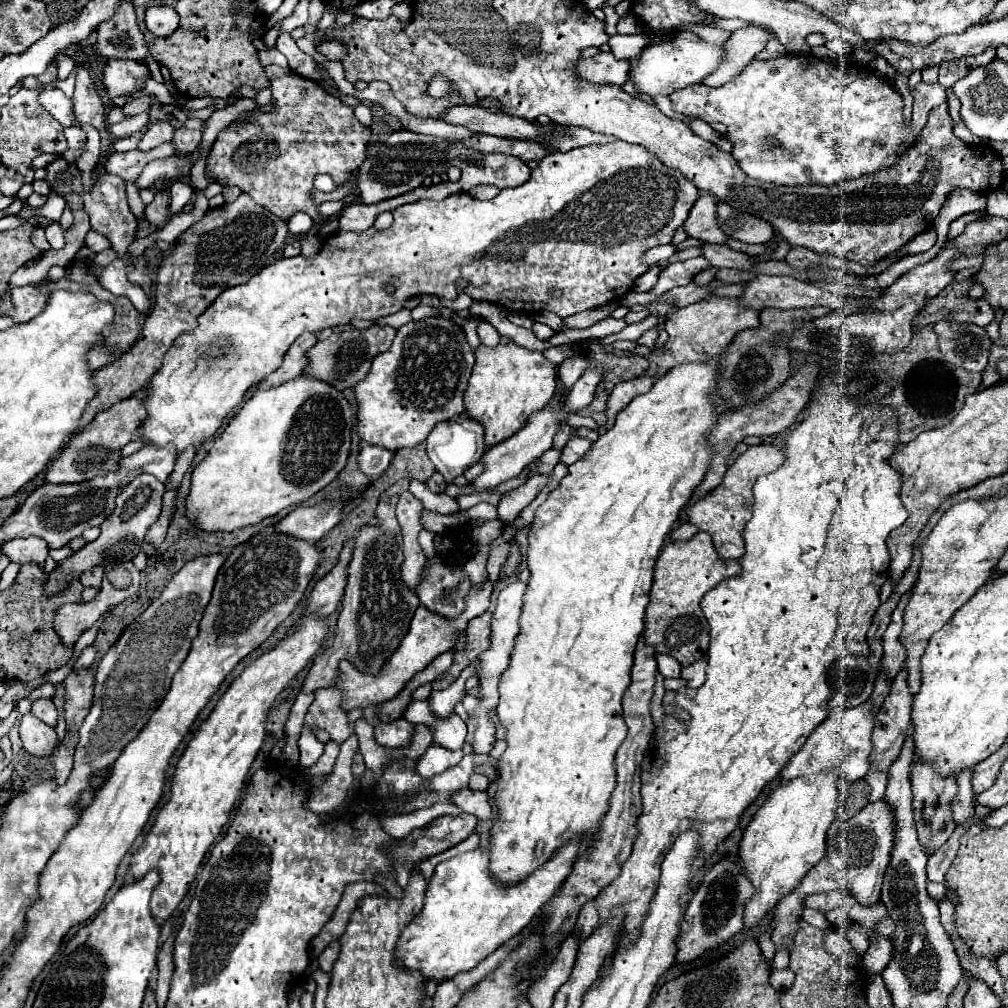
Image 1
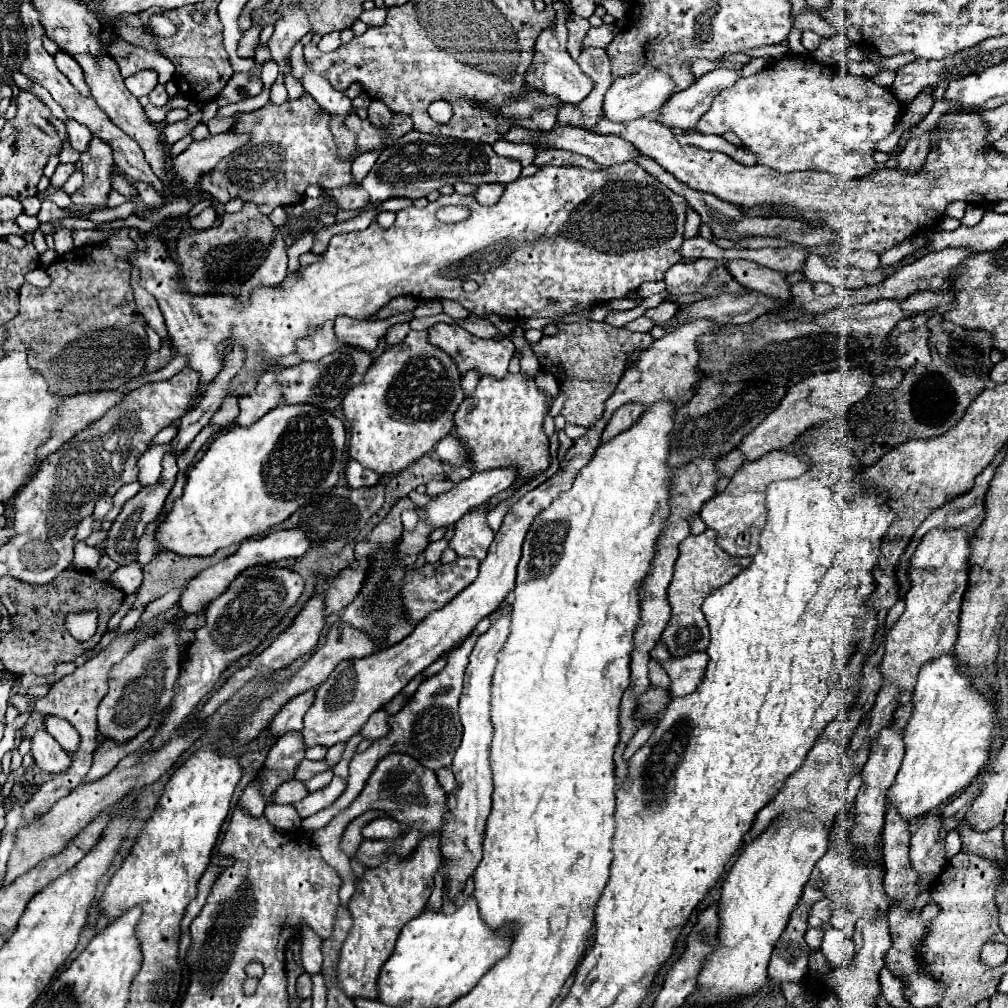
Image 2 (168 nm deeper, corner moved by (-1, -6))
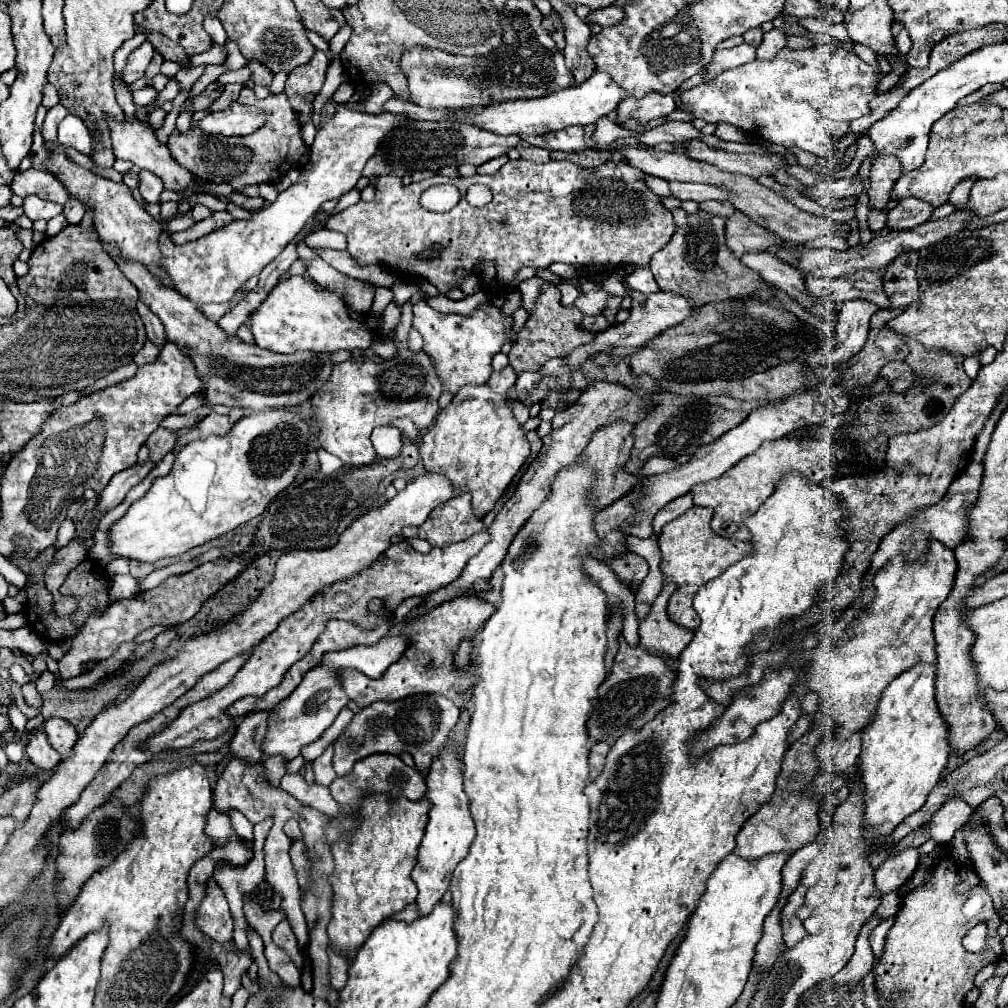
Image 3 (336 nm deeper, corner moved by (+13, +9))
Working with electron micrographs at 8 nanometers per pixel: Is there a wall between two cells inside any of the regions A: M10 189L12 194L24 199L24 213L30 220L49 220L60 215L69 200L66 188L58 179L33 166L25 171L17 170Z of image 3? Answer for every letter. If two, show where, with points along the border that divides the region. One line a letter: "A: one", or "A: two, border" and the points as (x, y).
A: two, border (24, 200), (30, 195), (36, 195), (62, 206)

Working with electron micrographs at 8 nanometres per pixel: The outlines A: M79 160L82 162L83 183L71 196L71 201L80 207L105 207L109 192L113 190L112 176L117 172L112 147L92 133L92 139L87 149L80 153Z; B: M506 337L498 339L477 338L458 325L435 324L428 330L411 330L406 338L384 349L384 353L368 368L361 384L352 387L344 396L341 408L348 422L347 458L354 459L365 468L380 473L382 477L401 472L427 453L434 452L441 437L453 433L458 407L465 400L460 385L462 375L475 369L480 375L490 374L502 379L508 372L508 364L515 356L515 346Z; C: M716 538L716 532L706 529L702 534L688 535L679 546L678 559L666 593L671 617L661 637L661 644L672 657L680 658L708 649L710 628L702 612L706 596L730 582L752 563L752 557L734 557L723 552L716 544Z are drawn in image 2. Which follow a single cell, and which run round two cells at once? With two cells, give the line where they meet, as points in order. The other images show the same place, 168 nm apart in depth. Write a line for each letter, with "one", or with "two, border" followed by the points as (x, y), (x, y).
A: one
B: two, border (428, 330), (428, 339), (438, 347), (443, 348), (454, 358), (462, 374)
C: one

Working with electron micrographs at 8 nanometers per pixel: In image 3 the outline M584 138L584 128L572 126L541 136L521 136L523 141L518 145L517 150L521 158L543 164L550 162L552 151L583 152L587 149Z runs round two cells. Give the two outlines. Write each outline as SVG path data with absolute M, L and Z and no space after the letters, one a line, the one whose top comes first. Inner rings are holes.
M572 126L541 136L521 136L521 139L526 143L547 149L548 152L564 151L571 153L580 153L587 149L584 138L584 128L581 126Z
M522 141L517 150L520 152L521 158L536 164L548 163L551 160L551 152L548 152L547 149L534 147L534 145L526 143L526 141Z

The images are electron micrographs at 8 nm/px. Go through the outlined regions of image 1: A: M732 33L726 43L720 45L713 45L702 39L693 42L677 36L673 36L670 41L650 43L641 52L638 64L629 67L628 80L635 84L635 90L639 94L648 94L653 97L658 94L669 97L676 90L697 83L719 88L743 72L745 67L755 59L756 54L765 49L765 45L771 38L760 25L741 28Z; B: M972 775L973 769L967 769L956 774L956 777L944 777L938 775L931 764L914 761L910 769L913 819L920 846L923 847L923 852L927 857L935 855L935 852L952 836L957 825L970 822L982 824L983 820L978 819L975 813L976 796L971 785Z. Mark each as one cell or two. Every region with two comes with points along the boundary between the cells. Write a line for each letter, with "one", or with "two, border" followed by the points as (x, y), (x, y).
A: two, border (725, 44), (724, 59), (702, 82)
B: two, border (956, 777), (957, 789), (951, 799), (950, 809), (952, 818), (957, 824)

